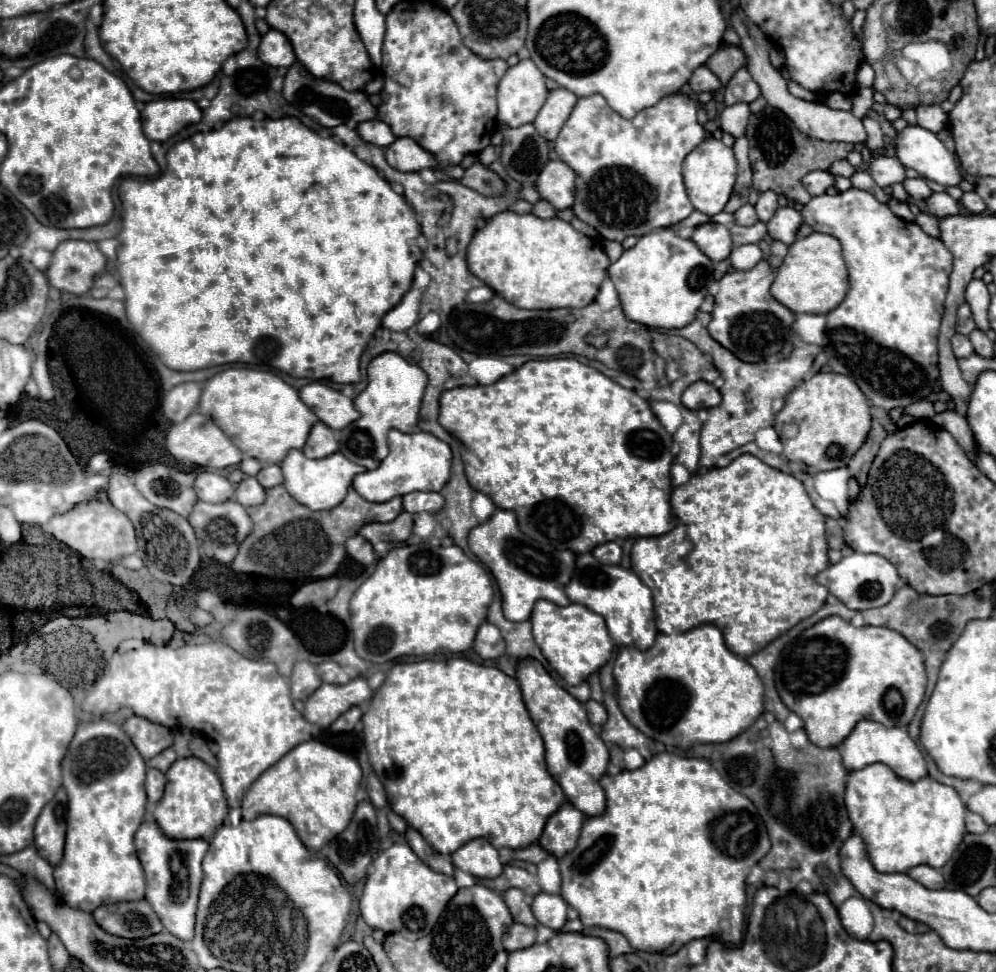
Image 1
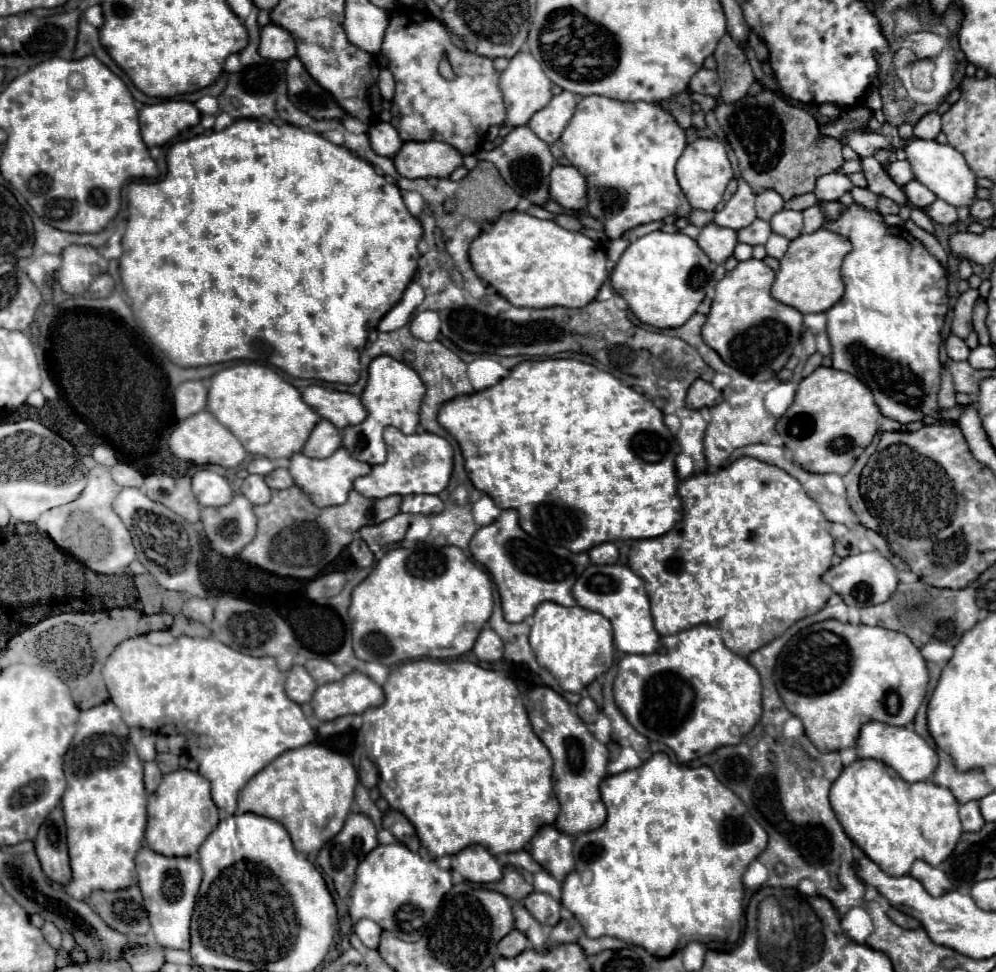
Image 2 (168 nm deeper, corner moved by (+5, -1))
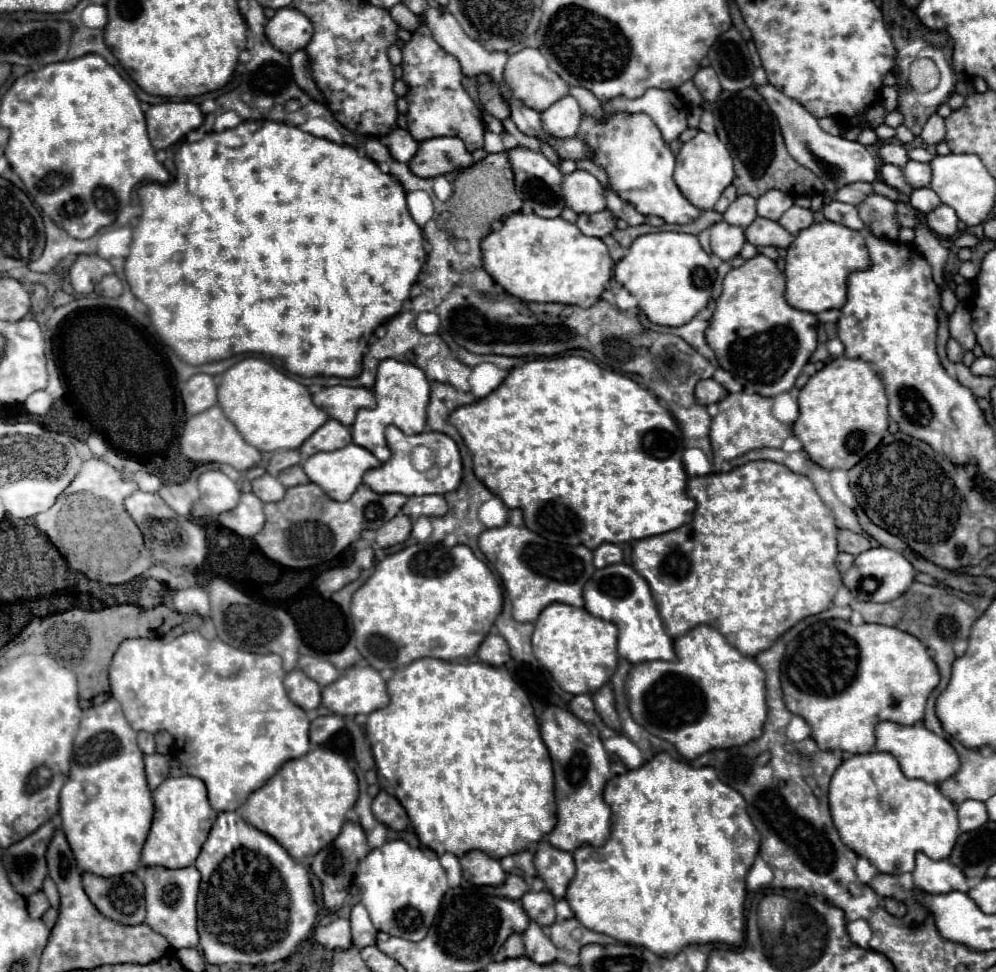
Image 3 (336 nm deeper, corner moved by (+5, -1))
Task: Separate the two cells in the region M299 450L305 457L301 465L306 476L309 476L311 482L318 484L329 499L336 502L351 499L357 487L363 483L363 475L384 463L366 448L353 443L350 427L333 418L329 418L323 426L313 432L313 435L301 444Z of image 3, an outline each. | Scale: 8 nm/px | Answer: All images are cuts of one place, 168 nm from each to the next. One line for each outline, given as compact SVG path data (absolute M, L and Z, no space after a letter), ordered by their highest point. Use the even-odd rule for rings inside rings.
M329 418L301 444L299 450L306 458L317 452L337 450L351 443L353 439L350 427L341 424L339 420Z
M351 443L337 450L317 452L313 456L306 457L301 465L306 476L309 476L311 482L318 484L329 499L346 502L357 491L357 487L363 483L363 475L368 470L382 466L383 463L366 448Z

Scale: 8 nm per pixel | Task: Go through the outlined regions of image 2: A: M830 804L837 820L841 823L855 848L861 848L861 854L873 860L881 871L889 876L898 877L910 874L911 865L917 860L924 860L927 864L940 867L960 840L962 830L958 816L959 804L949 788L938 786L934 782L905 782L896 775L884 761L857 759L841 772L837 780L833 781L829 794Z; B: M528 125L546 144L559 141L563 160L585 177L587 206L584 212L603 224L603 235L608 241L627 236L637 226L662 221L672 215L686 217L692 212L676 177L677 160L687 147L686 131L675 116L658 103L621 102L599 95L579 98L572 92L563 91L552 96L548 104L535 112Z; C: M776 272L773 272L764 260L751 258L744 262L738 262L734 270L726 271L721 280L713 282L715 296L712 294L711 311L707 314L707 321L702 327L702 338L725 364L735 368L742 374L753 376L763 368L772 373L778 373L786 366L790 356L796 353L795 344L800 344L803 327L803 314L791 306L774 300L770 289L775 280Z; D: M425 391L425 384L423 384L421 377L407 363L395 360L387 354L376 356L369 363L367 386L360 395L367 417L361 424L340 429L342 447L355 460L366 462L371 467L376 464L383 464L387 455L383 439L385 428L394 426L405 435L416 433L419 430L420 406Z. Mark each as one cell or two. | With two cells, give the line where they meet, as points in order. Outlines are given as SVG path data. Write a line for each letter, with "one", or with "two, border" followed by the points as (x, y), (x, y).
A: one
B: two, border (579, 98), (575, 104), (572, 116), (560, 133), (558, 140)
C: one
D: one

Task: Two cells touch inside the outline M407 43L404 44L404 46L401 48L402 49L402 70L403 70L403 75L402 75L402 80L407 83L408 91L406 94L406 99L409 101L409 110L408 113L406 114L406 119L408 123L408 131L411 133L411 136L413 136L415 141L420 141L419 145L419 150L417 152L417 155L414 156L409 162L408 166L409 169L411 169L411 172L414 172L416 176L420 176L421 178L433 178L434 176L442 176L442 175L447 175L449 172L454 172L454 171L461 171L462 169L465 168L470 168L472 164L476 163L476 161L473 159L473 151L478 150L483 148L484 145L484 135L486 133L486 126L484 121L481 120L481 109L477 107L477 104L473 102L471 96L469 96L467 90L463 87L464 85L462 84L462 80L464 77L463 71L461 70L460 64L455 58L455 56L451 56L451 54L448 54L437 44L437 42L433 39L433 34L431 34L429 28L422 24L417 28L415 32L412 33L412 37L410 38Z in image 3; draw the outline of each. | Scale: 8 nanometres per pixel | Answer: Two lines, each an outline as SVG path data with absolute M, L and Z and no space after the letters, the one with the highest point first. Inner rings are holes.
M422 24L412 33L412 37L404 44L402 49L402 80L407 83L408 91L406 99L409 101L409 110L406 114L408 123L408 131L411 133L415 141L423 142L423 140L430 140L430 138L438 137L458 137L468 148L469 152L483 148L484 135L486 133L486 126L481 120L481 109L473 102L467 90L463 87L462 80L464 77L460 64L455 58L448 54L437 44L433 39L429 28Z
M438 137L420 142L417 155L408 166L416 176L433 178L469 169L474 163L472 152L458 137Z

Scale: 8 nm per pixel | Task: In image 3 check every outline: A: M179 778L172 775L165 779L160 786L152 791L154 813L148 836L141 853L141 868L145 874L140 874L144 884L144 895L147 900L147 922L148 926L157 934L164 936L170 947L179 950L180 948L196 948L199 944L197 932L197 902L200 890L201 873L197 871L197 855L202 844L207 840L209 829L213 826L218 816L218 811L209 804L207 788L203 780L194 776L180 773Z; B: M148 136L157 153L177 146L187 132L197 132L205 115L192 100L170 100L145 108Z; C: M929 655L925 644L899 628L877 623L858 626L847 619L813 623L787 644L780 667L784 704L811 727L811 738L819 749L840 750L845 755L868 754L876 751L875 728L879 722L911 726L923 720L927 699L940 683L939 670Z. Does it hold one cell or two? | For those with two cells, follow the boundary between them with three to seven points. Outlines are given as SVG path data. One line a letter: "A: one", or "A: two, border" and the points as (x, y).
A: two, border (193, 865), (190, 864), (178, 868), (147, 866), (144, 869)
B: one
C: one

